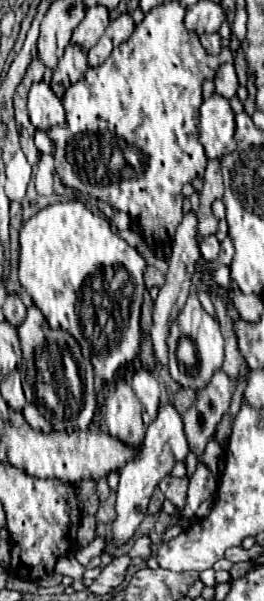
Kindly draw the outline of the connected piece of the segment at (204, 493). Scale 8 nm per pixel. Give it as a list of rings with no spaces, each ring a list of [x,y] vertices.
[[[199,464],[197,470],[191,476],[191,484],[189,484],[189,496],[187,496],[187,504],[183,508],[183,516],[185,518],[193,518],[199,504],[203,500],[207,500],[213,492],[217,490],[217,480],[211,474],[211,470],[205,464]]]

